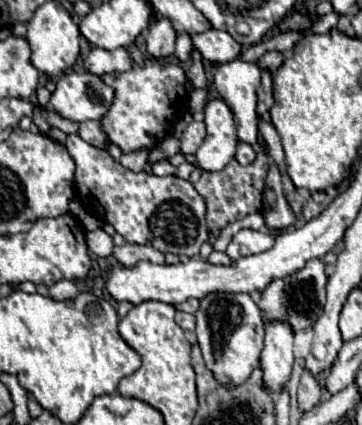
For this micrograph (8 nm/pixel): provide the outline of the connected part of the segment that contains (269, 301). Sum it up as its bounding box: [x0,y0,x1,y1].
[257,259,327,333]

